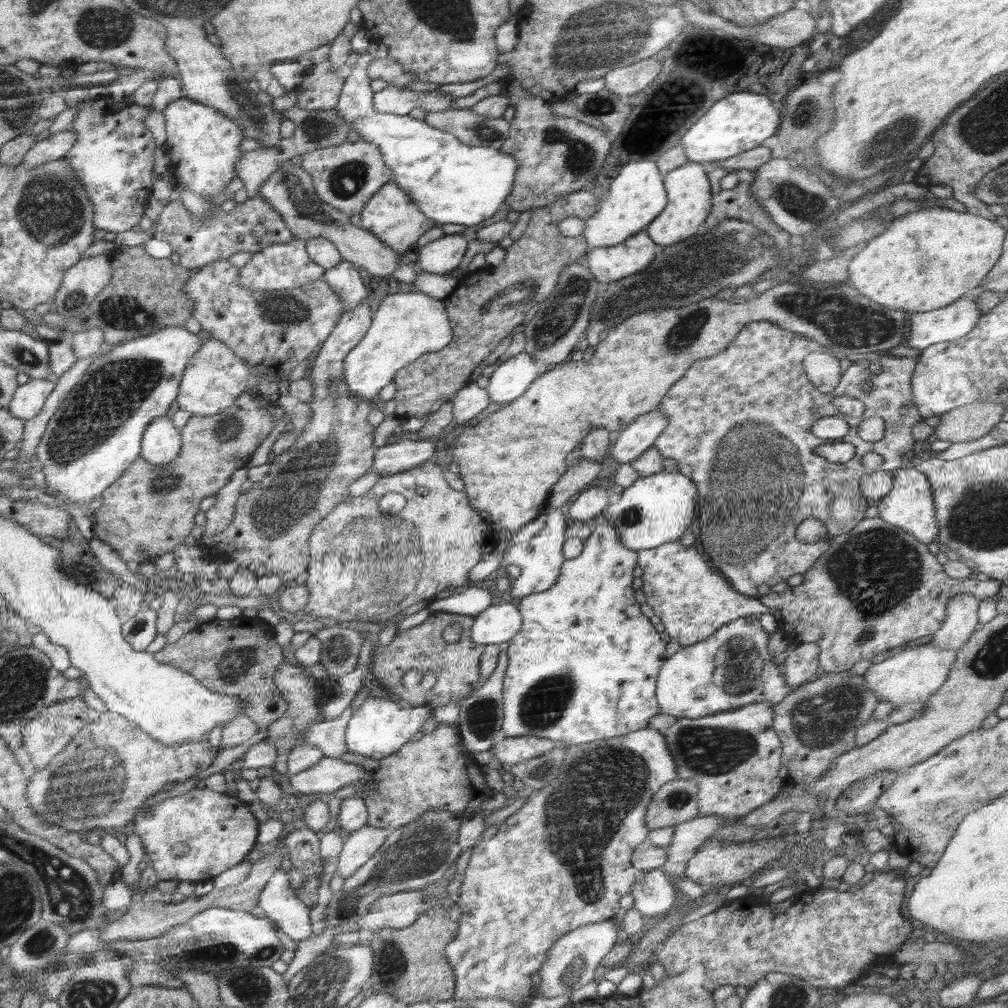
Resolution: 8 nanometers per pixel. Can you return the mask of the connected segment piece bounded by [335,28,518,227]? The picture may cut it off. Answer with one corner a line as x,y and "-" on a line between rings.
362,28
351,39
351,48
356,50
360,57
347,71
341,96
335,107
337,114
354,127
354,131
360,134
362,141
372,143
381,150
386,166
390,166
390,171
393,173
392,181
398,185
398,188
404,188
406,194
413,198
414,205
418,206
426,217
435,220
438,225
462,224
468,227
494,216
510,196
518,170
516,159
508,152
492,149
489,144
482,147
464,145
454,134
433,128
426,121
409,115
379,113
373,104
375,92
370,88
371,78
367,75
369,62
374,59
366,49
371,43
370,35

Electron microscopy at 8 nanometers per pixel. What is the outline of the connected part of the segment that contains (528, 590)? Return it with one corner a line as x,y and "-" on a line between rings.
558,507
547,514
542,531
530,540
514,545
510,545
506,538
499,541
494,551
503,552
503,557
495,576
505,574
512,565
518,567
518,570
521,571
520,576
513,579
507,593
508,598
521,599
535,592
544,592
550,585
555,583
555,580
559,577
562,563
566,560
562,554
566,527
567,521
562,515
562,510

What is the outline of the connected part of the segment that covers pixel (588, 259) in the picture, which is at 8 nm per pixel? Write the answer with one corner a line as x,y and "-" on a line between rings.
644,230
620,244
590,249
583,259
600,284
614,283
644,270
654,260
659,246

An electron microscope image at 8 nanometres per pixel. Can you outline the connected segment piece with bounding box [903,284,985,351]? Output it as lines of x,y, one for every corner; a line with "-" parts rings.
980,284
978,288
972,288
970,292
966,292
960,297
960,300
955,300
954,304
950,304
950,306
944,306
944,308
938,308
938,310
930,310
930,312
910,314
908,318
909,335
903,344
908,348
916,348
916,350
923,351
930,345
956,340
968,334
983,314
977,307
975,298
984,290
985,288
982,288

